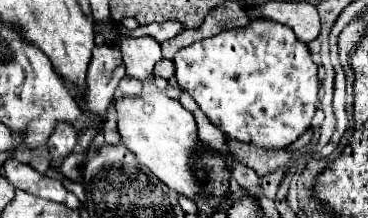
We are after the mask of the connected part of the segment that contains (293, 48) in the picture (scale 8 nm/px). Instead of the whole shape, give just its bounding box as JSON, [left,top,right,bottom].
[175,19,317,149]

